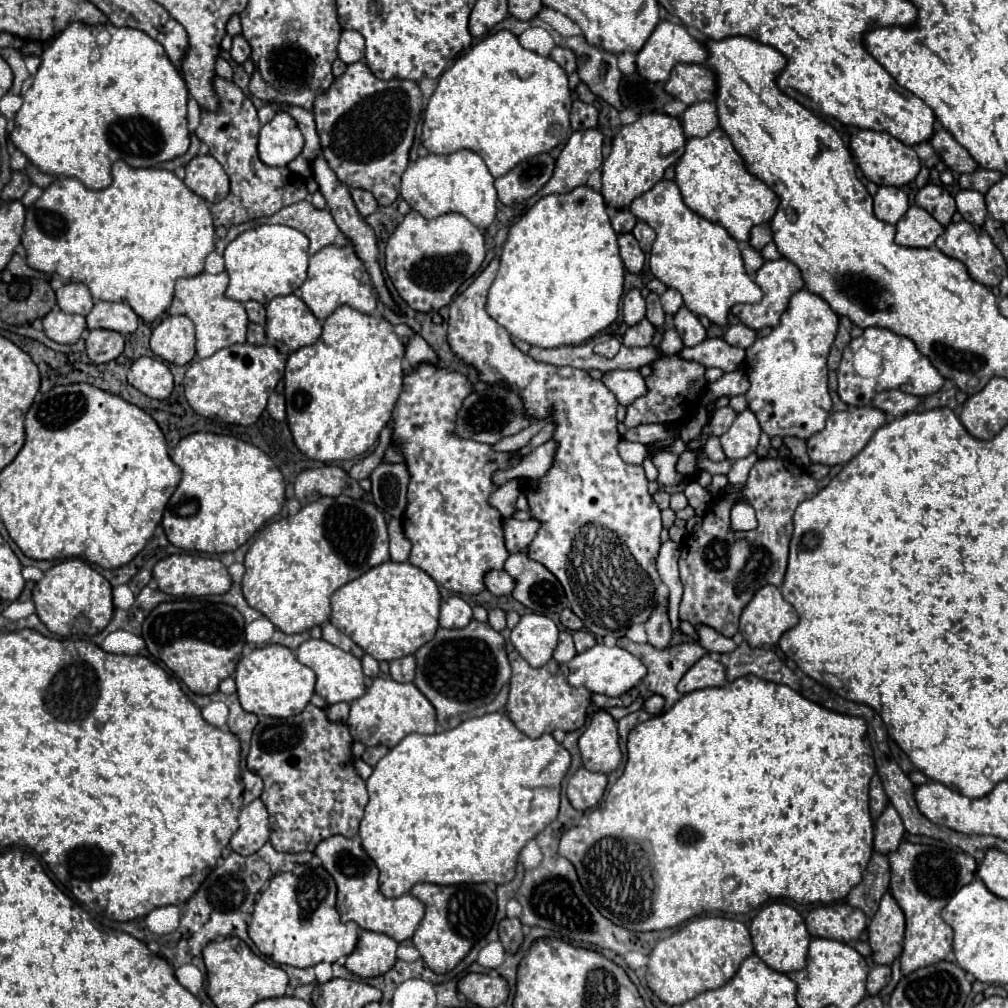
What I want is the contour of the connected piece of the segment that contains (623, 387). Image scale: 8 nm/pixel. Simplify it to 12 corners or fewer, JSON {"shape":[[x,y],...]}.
{"shape":[[612,370],[602,382],[622,406],[646,392],[638,370]]}

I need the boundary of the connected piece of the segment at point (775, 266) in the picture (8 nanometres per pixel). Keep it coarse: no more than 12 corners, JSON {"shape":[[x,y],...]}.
{"shape":[[764,262],[754,274],[758,304],[736,304],[748,328],[776,326],[794,292],[804,288],[796,264]]}

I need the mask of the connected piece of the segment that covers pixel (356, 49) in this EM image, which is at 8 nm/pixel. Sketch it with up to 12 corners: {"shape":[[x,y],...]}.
{"shape":[[344,30],[338,58],[344,64],[364,58],[364,38]]}

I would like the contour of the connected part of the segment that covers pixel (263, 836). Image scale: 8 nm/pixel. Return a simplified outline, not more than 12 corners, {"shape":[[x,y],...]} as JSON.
{"shape":[[262,800],[240,810],[230,846],[240,856],[258,852],[270,836]]}

